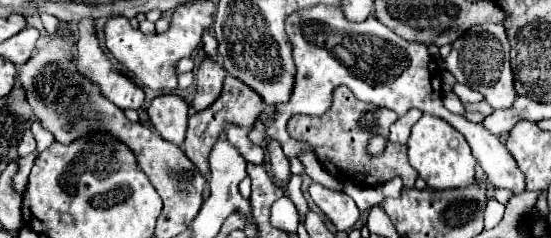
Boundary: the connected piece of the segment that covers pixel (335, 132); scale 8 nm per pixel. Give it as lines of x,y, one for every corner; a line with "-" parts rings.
336,87
330,111
326,111
324,115
294,115
294,117
290,117
288,133
294,139
314,145
322,167
342,183
352,181
354,185
370,187
370,185
380,185
392,177
400,177
404,181
404,187
412,189
418,173
410,167
404,145
392,145
388,141
382,155
370,155
366,149
368,141
374,135
388,137
388,129
396,119
398,119
398,115
394,111
376,107
372,103
362,103
360,99
354,99
354,95
348,87

